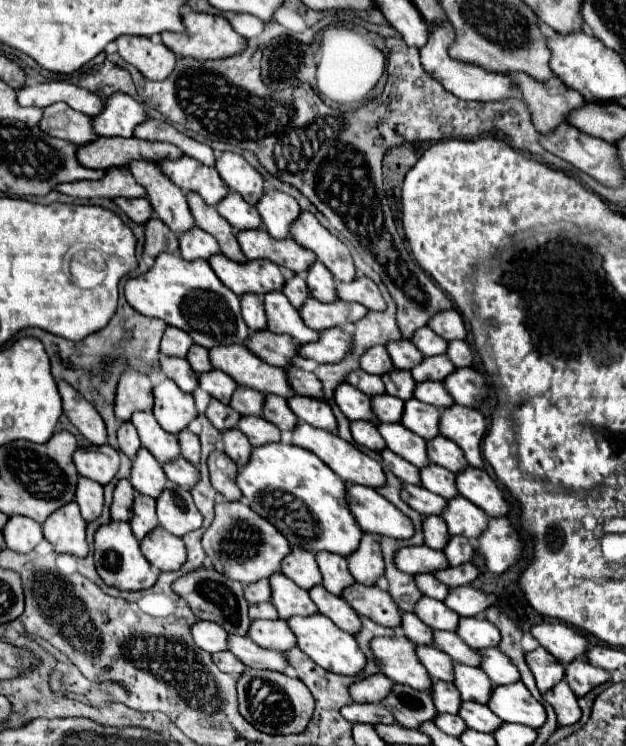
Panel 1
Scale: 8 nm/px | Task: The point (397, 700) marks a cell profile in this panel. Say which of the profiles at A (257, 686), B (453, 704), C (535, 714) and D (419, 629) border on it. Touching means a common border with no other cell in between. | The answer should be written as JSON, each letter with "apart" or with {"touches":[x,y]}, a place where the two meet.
{"A":"apart","B":{"touches":[434,703]},"C":"apart","D":"apart"}

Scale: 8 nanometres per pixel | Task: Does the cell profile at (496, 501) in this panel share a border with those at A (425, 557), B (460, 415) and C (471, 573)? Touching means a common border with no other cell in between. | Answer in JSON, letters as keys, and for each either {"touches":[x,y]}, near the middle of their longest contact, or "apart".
{"A":"apart","B":{"touches":[475,467]},"C":"apart"}

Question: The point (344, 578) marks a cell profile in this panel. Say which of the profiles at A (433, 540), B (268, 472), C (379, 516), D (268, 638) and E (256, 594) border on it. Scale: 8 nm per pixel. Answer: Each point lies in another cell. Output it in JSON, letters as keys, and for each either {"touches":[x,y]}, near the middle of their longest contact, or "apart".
{"A":"apart","B":{"touches":[331,553]},"C":"apart","D":"apart","E":"apart"}

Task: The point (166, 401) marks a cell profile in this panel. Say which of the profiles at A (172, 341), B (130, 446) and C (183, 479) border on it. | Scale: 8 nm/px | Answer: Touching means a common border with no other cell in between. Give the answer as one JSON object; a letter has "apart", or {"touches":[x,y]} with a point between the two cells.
{"A":"apart","B":"apart","C":"apart"}

